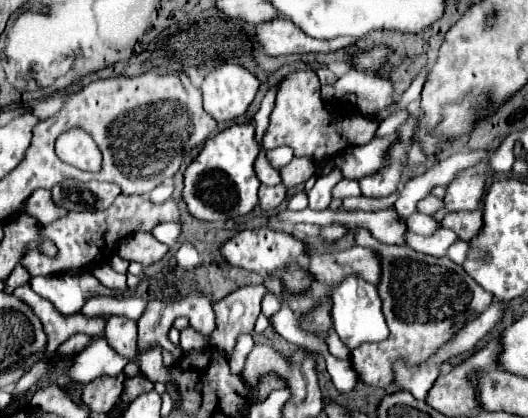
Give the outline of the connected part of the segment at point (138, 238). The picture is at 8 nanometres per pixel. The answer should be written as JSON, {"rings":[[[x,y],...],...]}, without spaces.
{"rings":[[[136,232],[134,236],[128,238],[126,252],[120,254],[120,256],[124,256],[126,260],[140,262],[144,268],[148,268],[150,264],[162,260],[166,252],[168,252],[168,246],[166,246],[166,244],[154,240],[154,238],[152,238],[150,234],[146,234],[146,232]]]}

